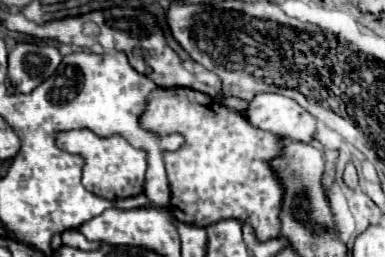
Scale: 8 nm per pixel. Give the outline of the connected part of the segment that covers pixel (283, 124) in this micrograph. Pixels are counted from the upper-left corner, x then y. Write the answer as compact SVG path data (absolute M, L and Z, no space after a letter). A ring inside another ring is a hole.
M256 94L256 98L248 102L248 114L244 116L260 130L268 130L298 142L310 142L316 132L316 118L298 102L282 94Z

